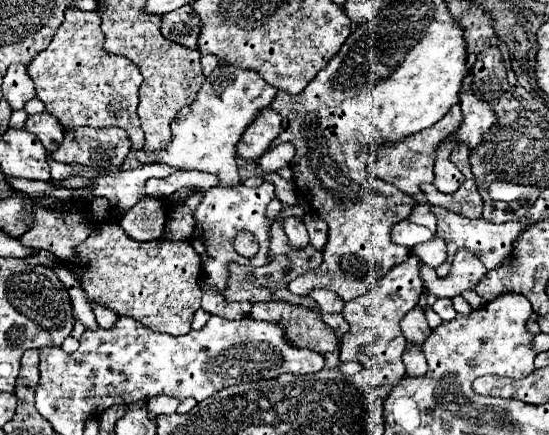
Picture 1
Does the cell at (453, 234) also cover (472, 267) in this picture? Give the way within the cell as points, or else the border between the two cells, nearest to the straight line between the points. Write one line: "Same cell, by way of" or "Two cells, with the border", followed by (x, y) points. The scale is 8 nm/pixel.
Two cells, with the border (436, 268), (437, 277), (447, 277), (451, 272), (455, 255), (465, 248), (473, 253), (475, 257), (478, 257), (479, 261), (488, 270)

